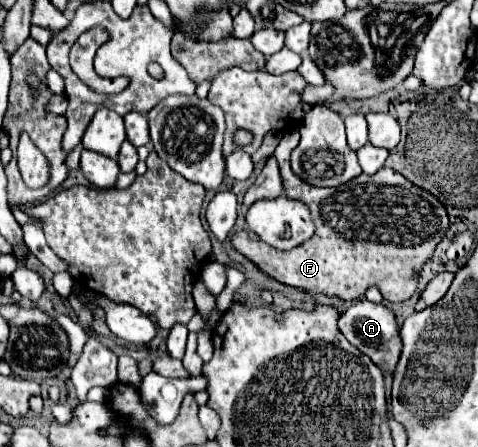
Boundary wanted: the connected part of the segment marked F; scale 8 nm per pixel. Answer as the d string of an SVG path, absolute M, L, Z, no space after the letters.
M285 130L273 156L281 168L285 194L289 198L303 200L311 208L317 228L315 234L301 246L281 252L269 248L269 244L265 244L255 232L241 230L231 238L233 248L249 258L269 278L309 294L357 300L363 298L371 284L375 284L389 302L403 302L411 298L417 286L413 274L423 270L425 262L431 258L435 246L449 228L449 216L443 204L427 190L403 180L403 176L391 168L381 168L371 176L361 174L339 188L311 186L299 180L289 166L289 154L297 144L299 130Z

